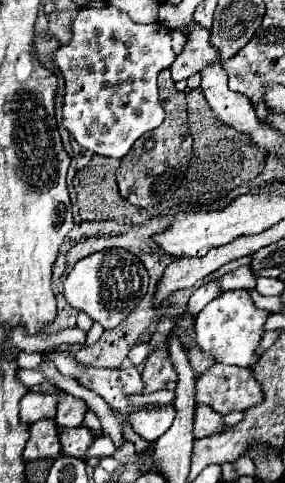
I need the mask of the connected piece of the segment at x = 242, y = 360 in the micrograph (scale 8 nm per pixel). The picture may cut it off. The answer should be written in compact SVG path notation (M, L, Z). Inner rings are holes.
M227 290L213 302L209 302L195 318L195 338L203 352L211 354L215 362L253 366L257 362L255 350L261 342L261 328L269 314L259 310L249 298L247 290Z

